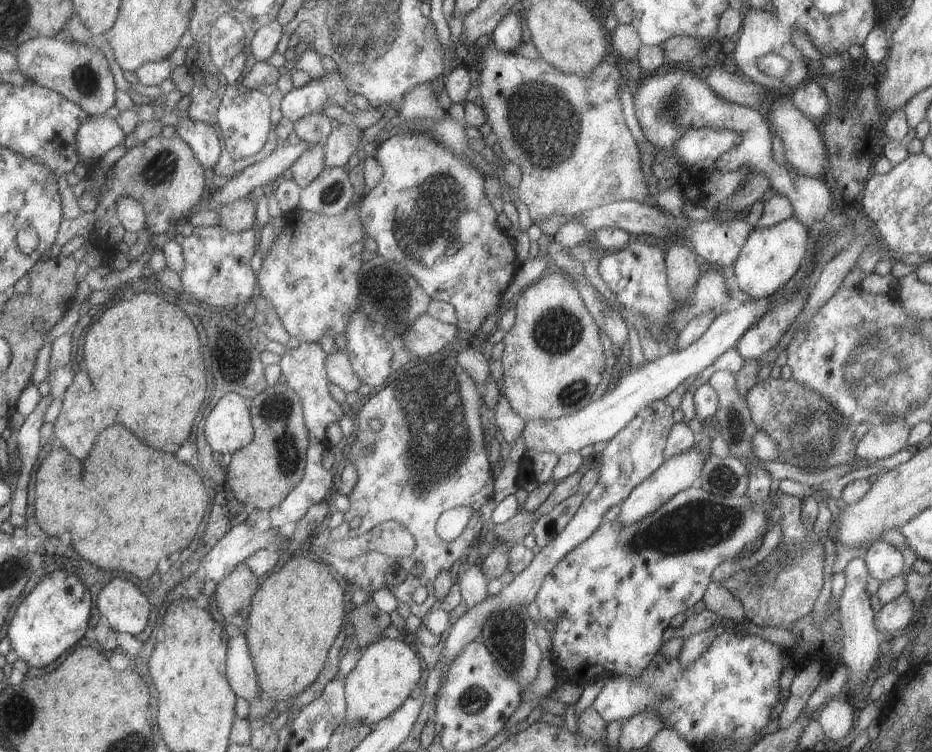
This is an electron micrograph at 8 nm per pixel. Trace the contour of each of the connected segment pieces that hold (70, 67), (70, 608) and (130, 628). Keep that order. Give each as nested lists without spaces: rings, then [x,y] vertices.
[[[39,37],[23,43],[15,56],[18,58],[20,72],[25,77],[76,102],[91,116],[107,112],[116,103],[117,82],[111,72],[109,60],[97,44]]]
[[[67,570],[46,574],[18,606],[8,626],[7,636],[11,640],[11,648],[27,666],[45,668],[63,652],[69,652],[75,644],[79,644],[91,626],[91,612],[91,592],[77,574]]]
[[[114,576],[109,586],[103,587],[96,602],[102,619],[117,632],[140,637],[147,633],[145,626],[150,624],[153,606],[129,580]]]

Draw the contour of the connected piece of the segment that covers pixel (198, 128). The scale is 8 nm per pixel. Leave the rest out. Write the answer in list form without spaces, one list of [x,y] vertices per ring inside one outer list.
[[[187,117],[179,120],[175,126],[175,133],[186,141],[203,168],[212,168],[221,154],[221,144],[217,140],[215,130],[203,121]]]

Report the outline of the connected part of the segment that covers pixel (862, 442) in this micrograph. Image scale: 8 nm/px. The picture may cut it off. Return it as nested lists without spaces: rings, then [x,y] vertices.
[[[884,422],[883,424],[872,425],[861,439],[855,442],[854,456],[865,461],[874,461],[891,456],[901,449],[907,448],[908,430],[909,427],[904,427],[901,422]]]

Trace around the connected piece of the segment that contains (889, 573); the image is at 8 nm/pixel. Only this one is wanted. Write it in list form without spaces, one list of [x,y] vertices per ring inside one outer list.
[[[877,540],[868,546],[864,561],[871,578],[879,582],[901,575],[903,558],[889,543]]]

